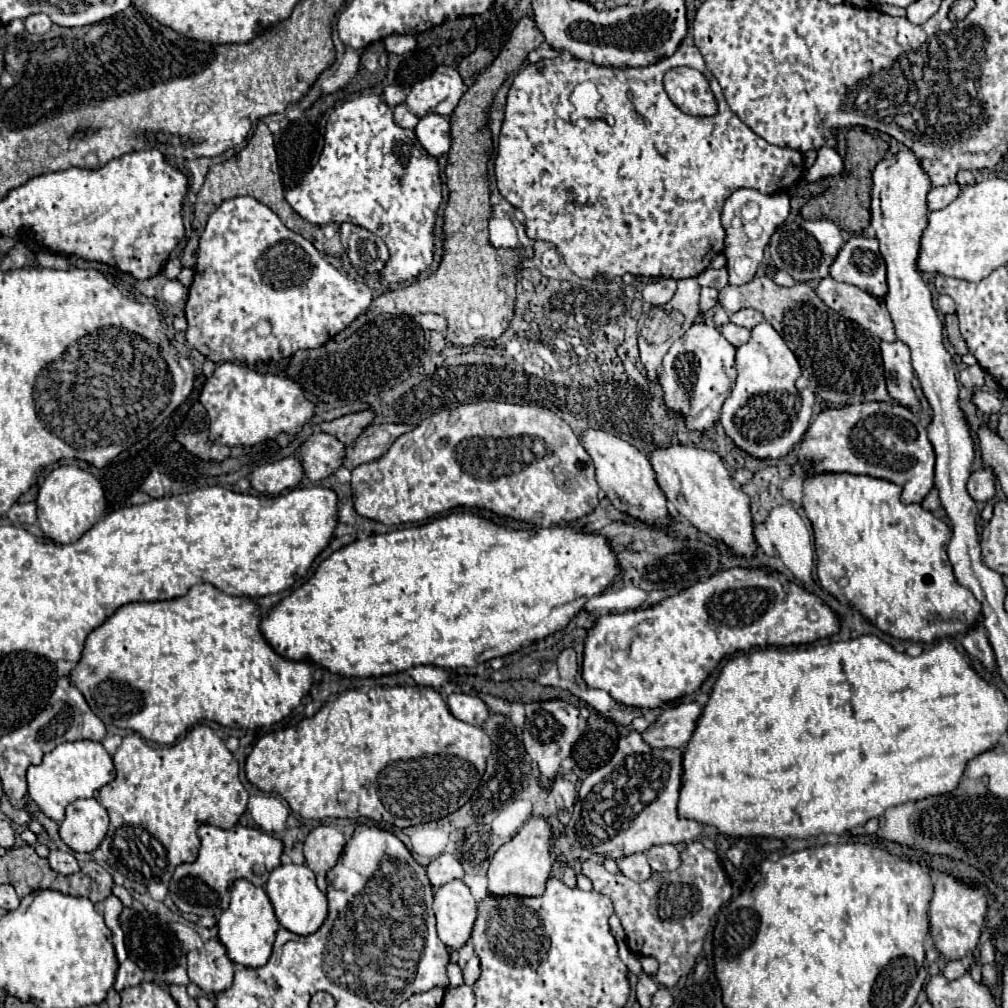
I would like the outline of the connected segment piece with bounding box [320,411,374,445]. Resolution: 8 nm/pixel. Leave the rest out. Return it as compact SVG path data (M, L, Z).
M360 411L360 413L348 413L344 417L338 417L334 421L320 423L320 429L328 435L334 435L342 445L350 445L364 427L374 419L372 411Z

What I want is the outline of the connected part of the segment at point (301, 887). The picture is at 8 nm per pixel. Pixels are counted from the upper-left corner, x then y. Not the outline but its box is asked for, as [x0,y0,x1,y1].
[266,865,328,935]

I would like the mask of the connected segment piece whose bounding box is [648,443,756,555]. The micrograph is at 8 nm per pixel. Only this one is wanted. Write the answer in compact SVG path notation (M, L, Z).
M670 443L654 447L648 461L656 473L656 483L664 497L674 505L680 515L700 531L724 541L736 555L752 555L756 549L752 533L752 517L748 497L734 487L730 473L722 459L708 449L700 449L684 443Z

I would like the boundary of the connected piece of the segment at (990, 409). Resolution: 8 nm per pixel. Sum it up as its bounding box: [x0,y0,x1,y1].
[974,389,1002,415]

